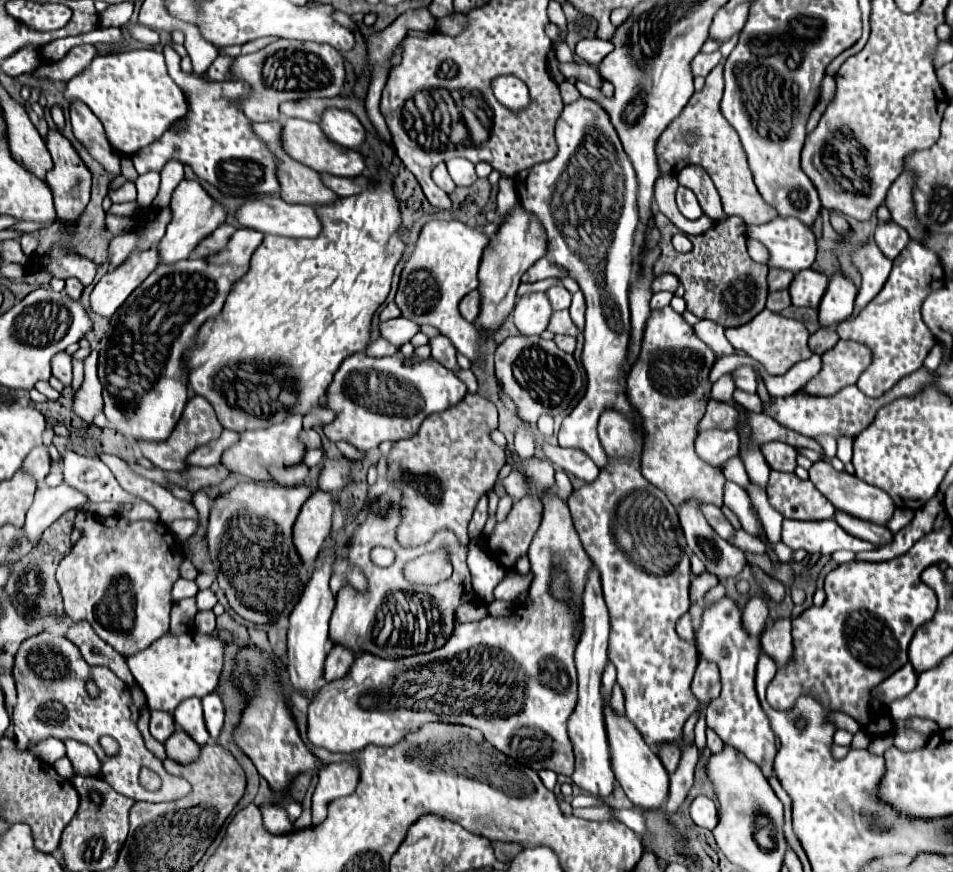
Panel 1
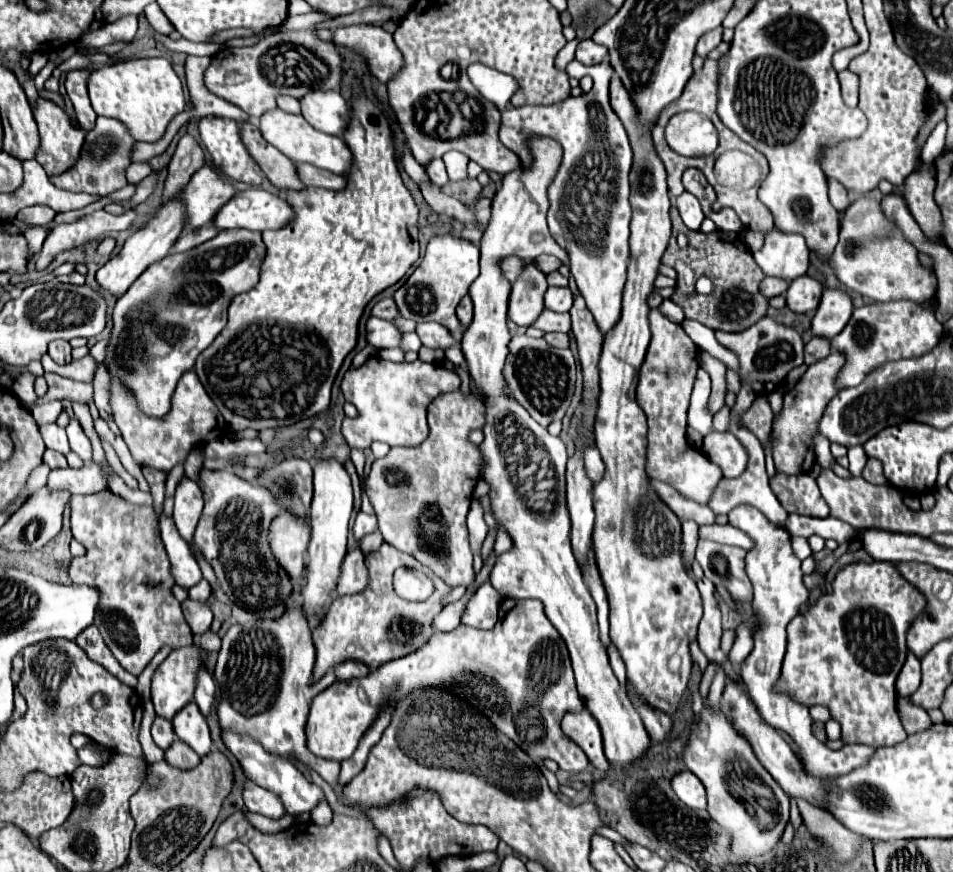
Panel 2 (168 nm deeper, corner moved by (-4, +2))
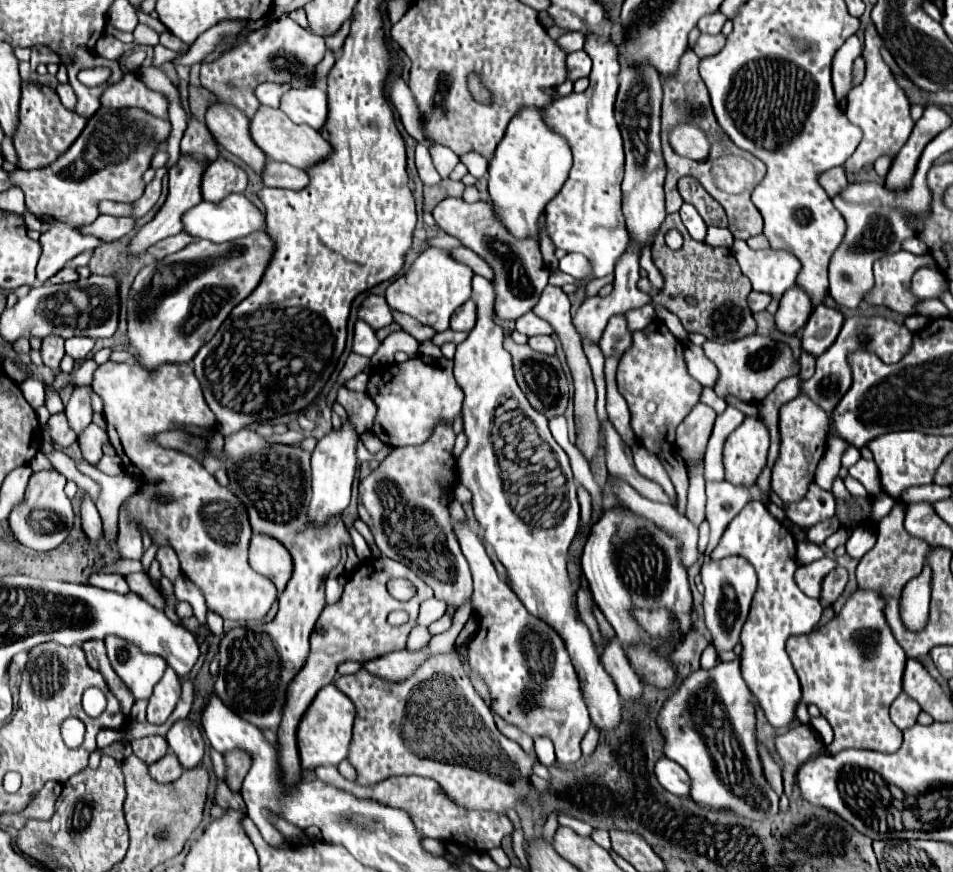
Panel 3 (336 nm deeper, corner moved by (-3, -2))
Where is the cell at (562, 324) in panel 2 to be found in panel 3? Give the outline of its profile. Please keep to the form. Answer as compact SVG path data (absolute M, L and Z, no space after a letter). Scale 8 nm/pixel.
M528 311L526 315L522 315L520 319L516 319L516 331L522 335L552 335L552 327L548 327L546 321L542 321L540 317L536 317L532 311Z

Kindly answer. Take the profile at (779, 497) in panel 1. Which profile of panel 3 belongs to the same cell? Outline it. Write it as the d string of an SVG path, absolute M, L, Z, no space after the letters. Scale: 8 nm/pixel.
M812 483L810 491L802 501L786 505L786 517L790 519L790 523L802 529L810 529L816 523L834 517L834 513L836 513L834 495L830 491L820 489L816 483Z

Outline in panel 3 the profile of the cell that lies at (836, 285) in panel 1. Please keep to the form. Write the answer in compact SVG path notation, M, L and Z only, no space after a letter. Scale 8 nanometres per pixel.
M818 305L802 333L802 349L814 357L822 355L838 337L844 317L840 311L826 305Z

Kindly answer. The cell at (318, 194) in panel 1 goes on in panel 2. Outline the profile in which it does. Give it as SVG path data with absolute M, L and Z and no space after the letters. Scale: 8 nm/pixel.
M243 123L241 127L241 137L245 139L245 145L249 147L249 153L253 159L257 159L257 165L263 169L267 179L281 191L301 191L307 185L299 179L295 163L285 157L279 149L275 149L271 143L267 143L259 131L257 125L253 123Z

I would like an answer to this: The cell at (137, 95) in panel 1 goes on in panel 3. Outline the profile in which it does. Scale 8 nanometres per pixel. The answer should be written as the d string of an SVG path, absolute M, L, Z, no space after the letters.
M126 73L122 81L110 85L102 95L104 107L140 107L156 117L168 117L168 99L162 93L148 89L134 73Z

